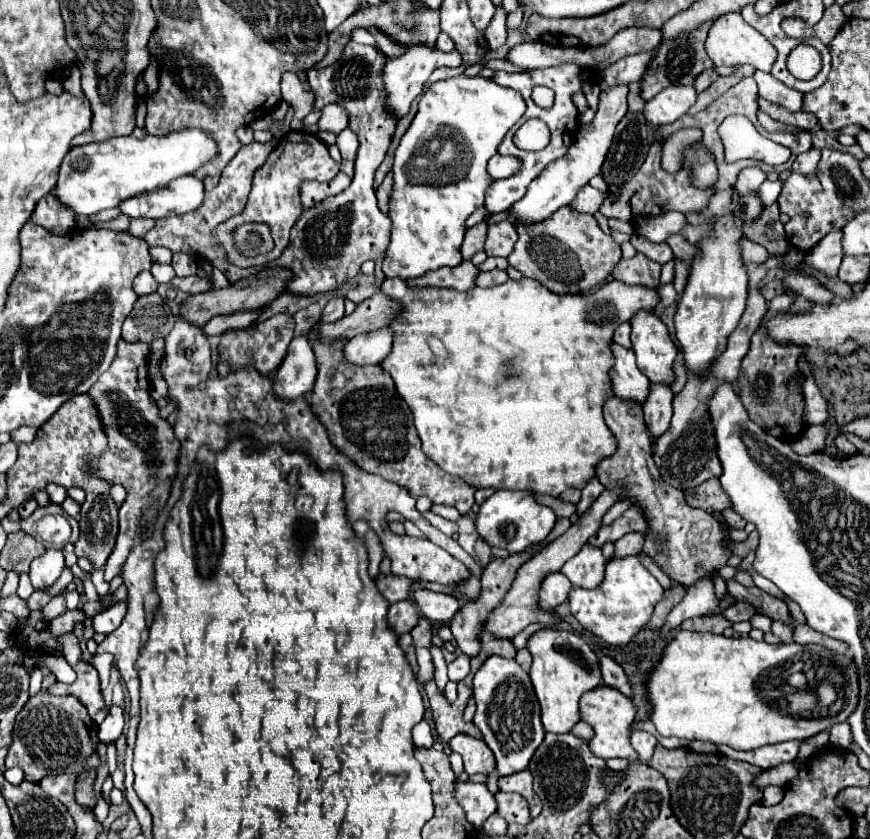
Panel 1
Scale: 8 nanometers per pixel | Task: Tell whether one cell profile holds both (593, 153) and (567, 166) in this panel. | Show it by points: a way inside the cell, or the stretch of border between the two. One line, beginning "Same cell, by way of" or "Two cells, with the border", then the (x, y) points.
Same cell, by way of (581, 161)

